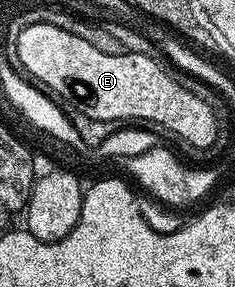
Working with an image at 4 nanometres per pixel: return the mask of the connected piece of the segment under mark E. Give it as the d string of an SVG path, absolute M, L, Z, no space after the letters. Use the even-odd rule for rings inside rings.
M51 24L28 26L28 30L24 30L16 41L16 48L19 60L17 63L31 81L44 82L59 101L71 104L89 118L124 118L127 122L141 122L146 126L159 124L198 150L205 150L216 140L215 117L197 97L197 92L183 85L177 75L169 76L164 69L158 68L152 57L145 56L142 52L123 50L120 54L104 54L104 50L96 50L92 42L84 42L84 38L76 38L76 34L68 34L68 30L60 30L60 26Z

